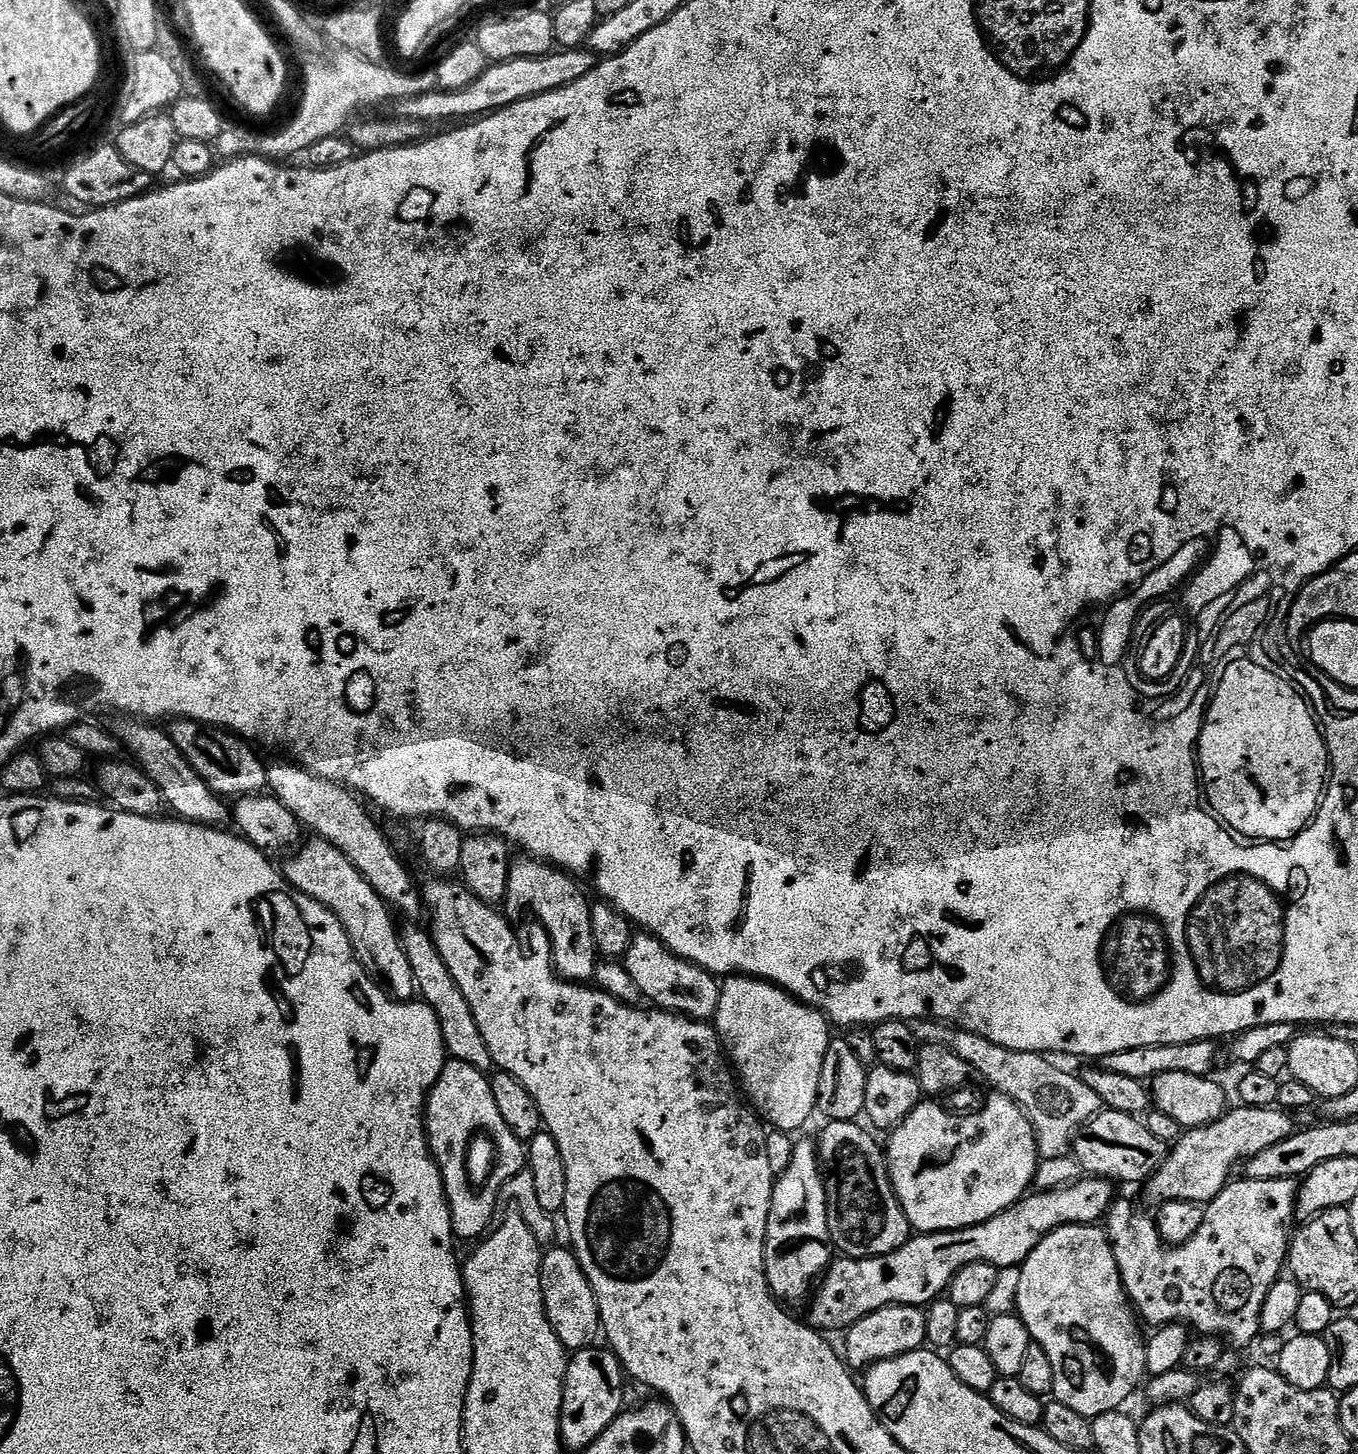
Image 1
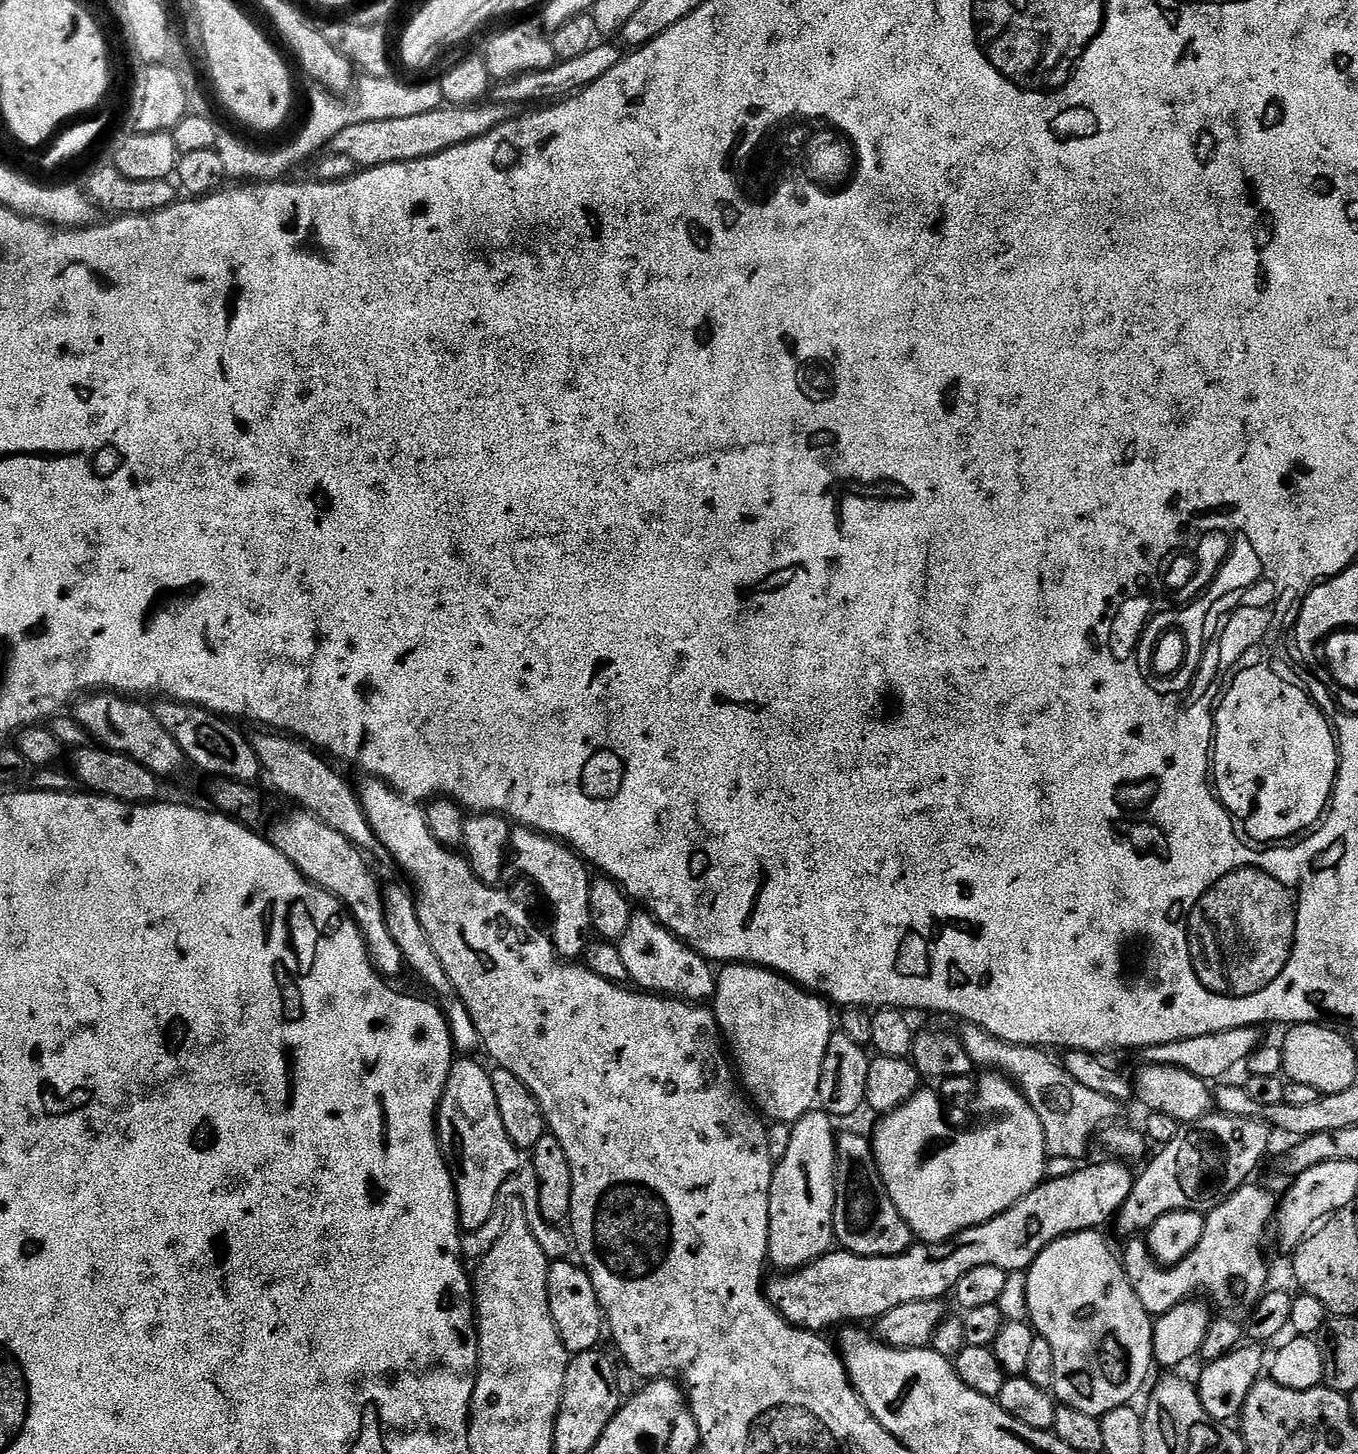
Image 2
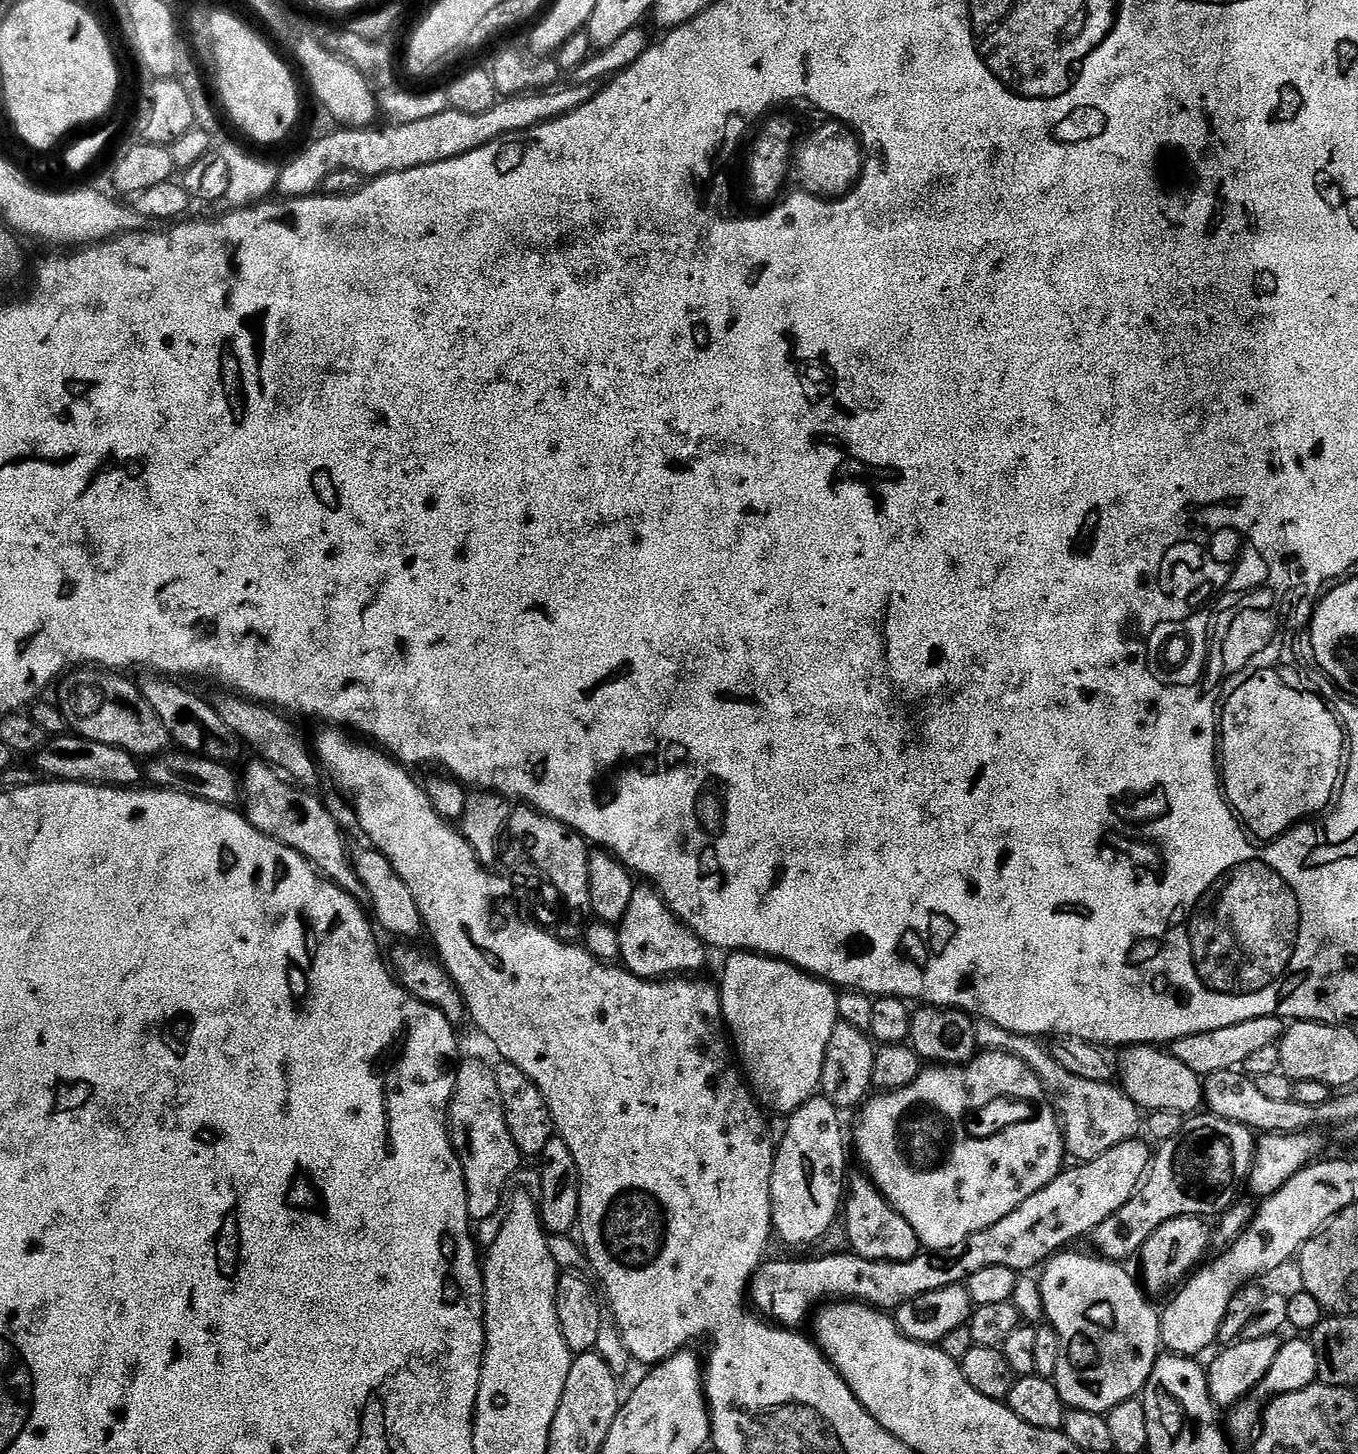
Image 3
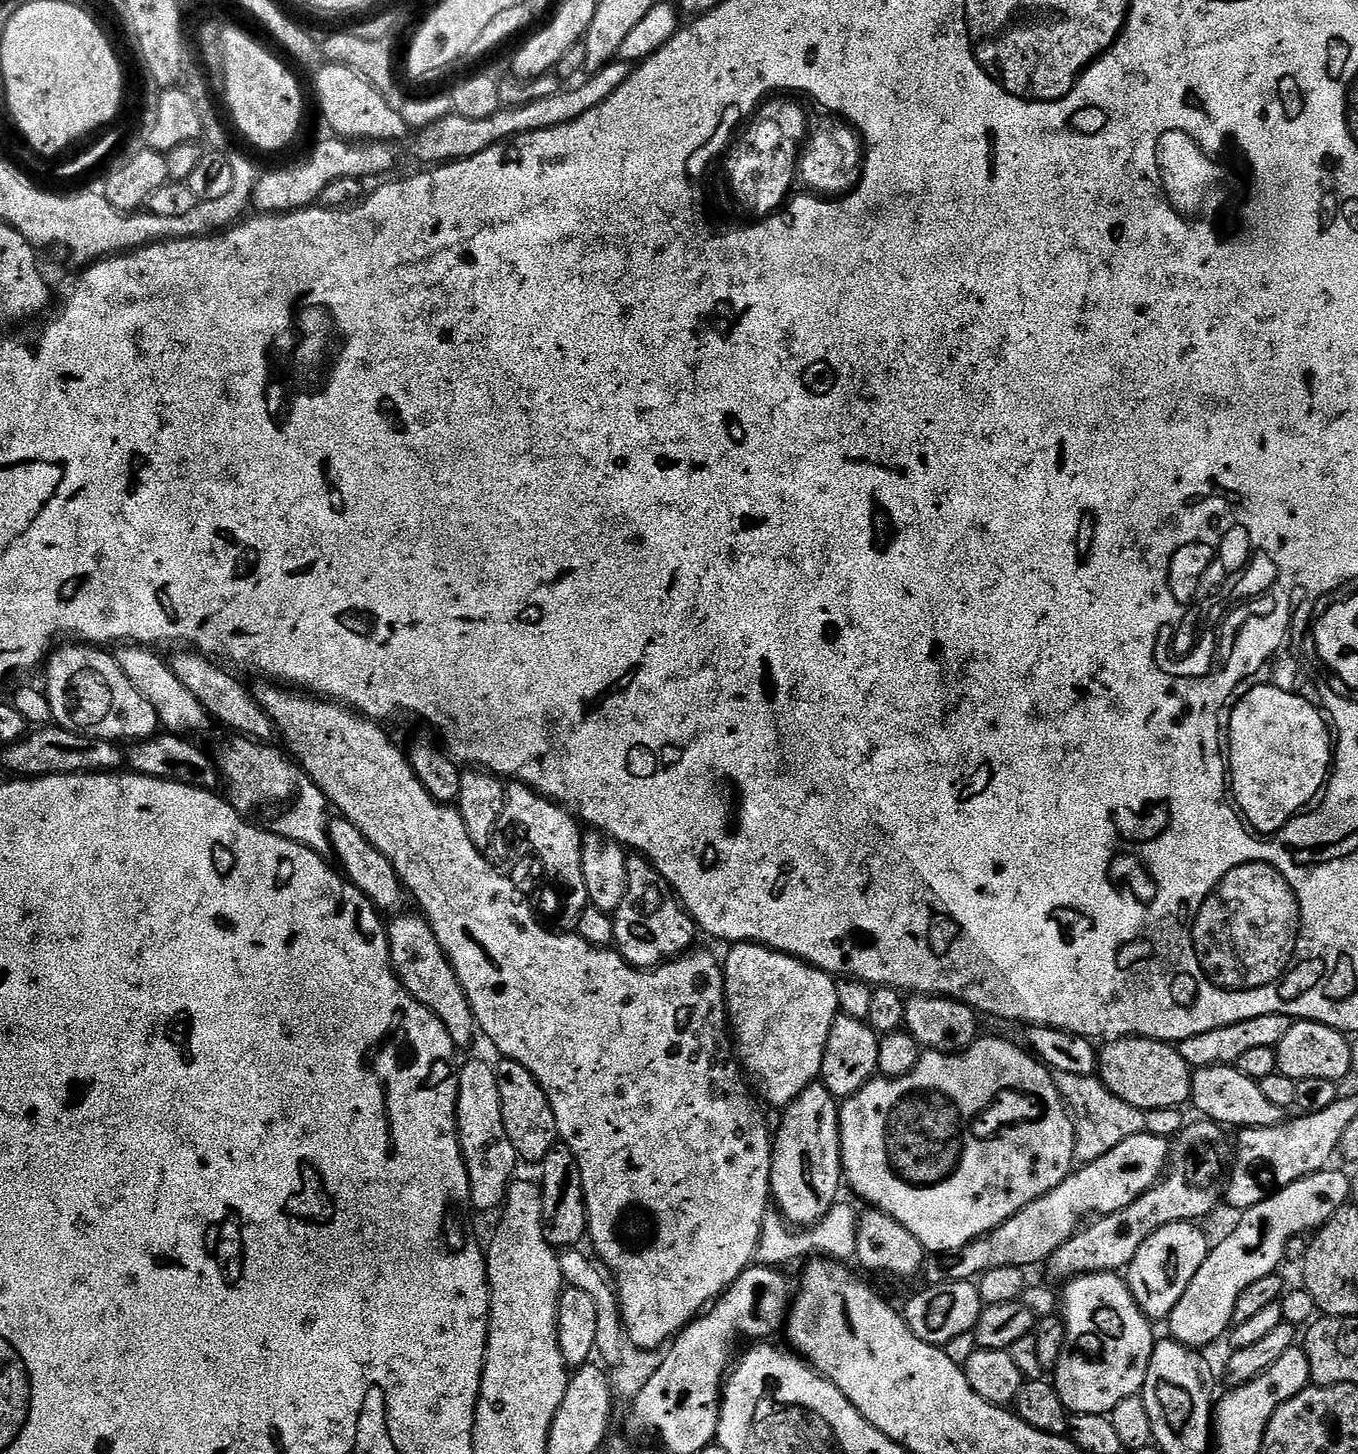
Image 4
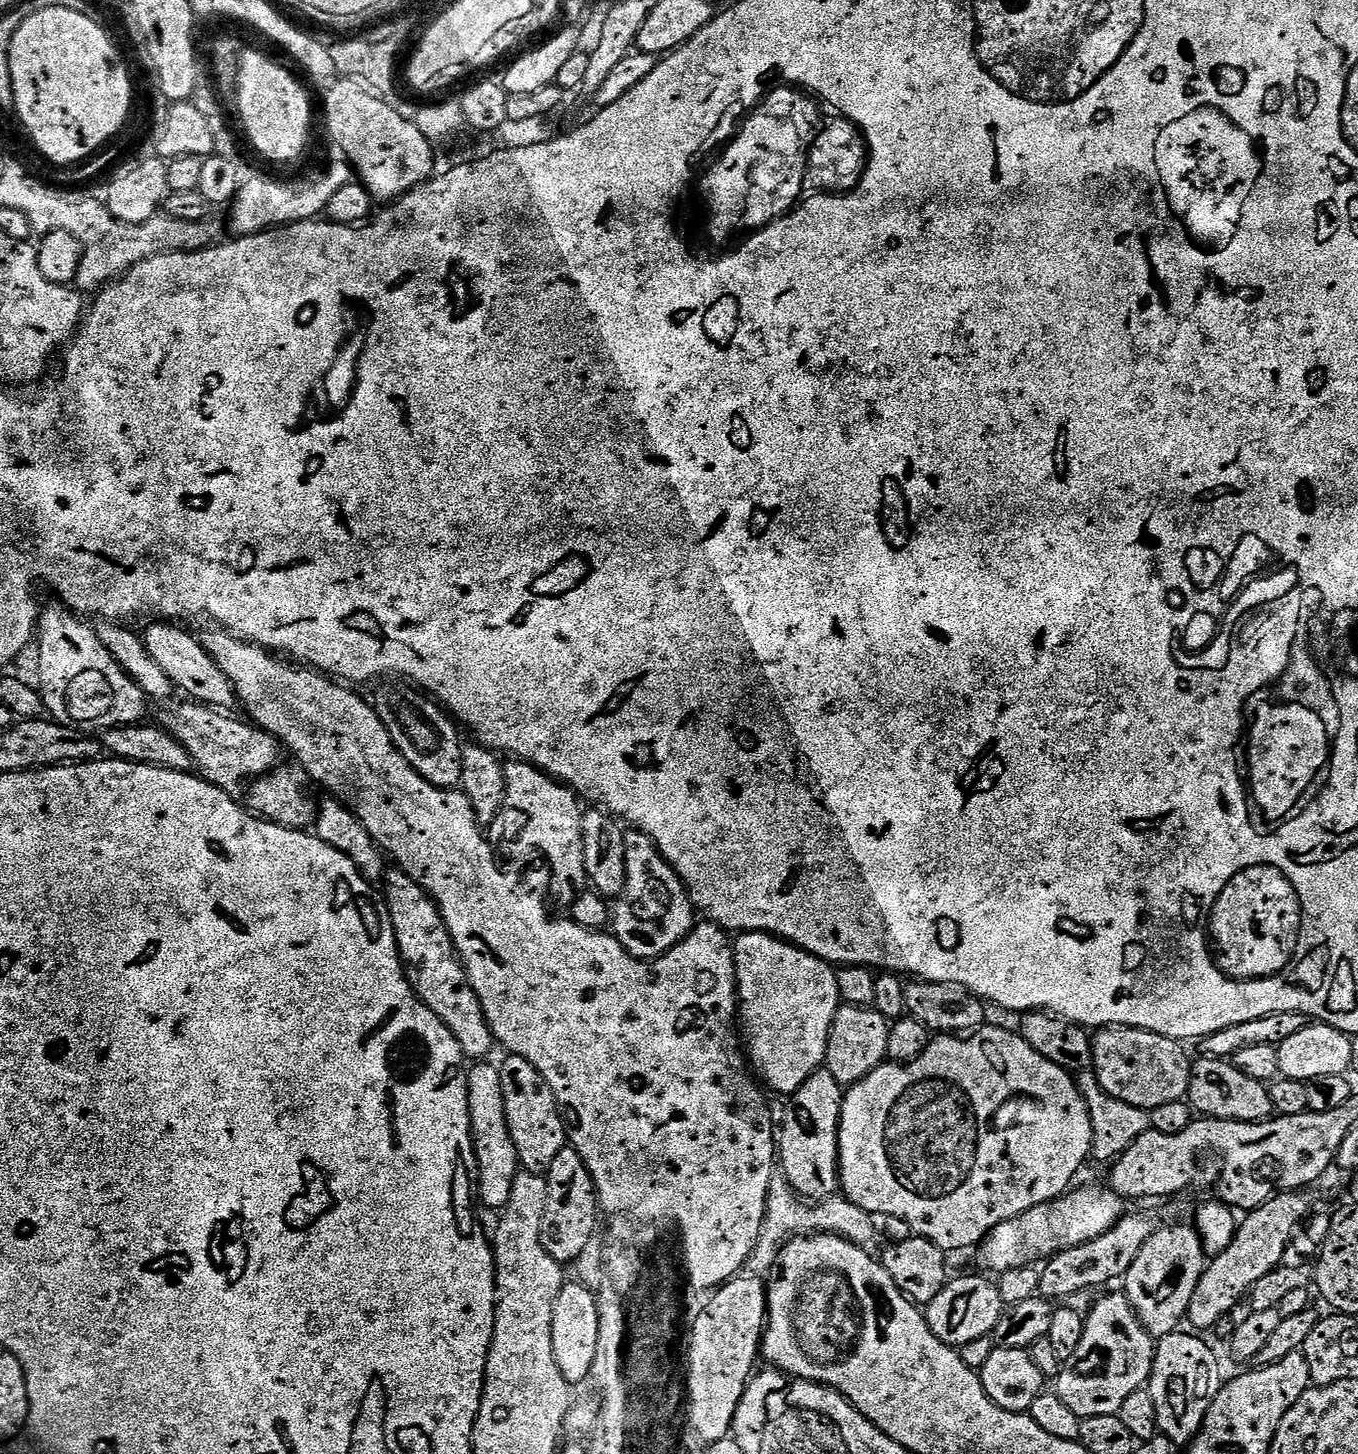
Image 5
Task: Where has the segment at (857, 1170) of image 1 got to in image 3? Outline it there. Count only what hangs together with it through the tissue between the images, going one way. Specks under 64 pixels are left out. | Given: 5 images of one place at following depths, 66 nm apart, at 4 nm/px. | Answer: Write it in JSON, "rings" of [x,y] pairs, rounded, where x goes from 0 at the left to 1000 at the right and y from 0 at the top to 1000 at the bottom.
{"rings":[[[638,807],[625,808],[623,812],[623,825],[620,828],[620,842],[622,847],[627,855],[627,860],[638,867],[658,867],[667,868],[672,867],[679,860],[673,843],[657,831],[657,827],[652,824]]]}

